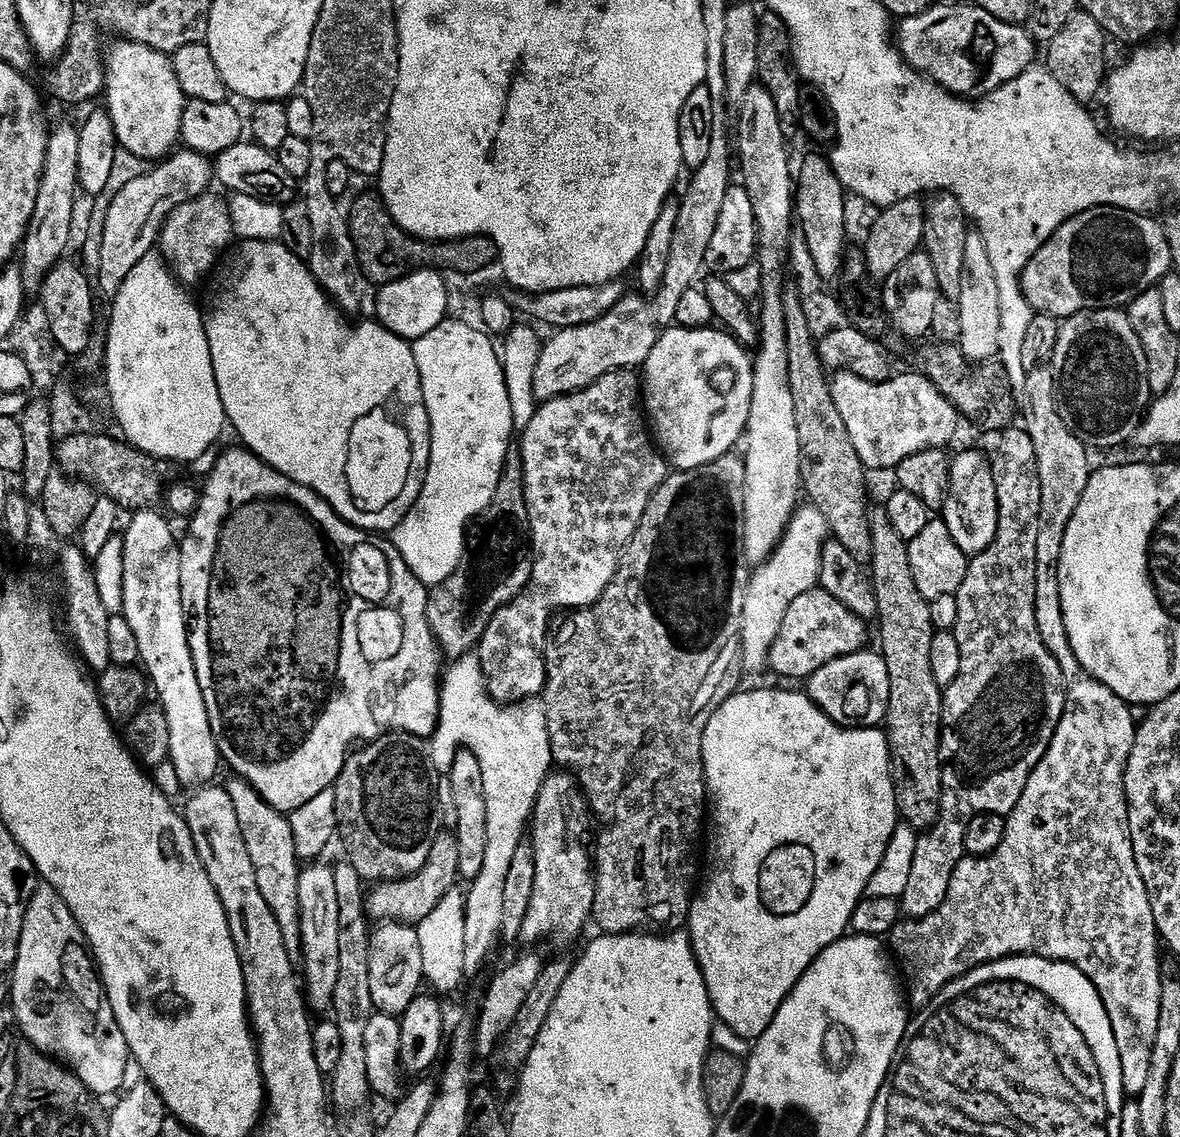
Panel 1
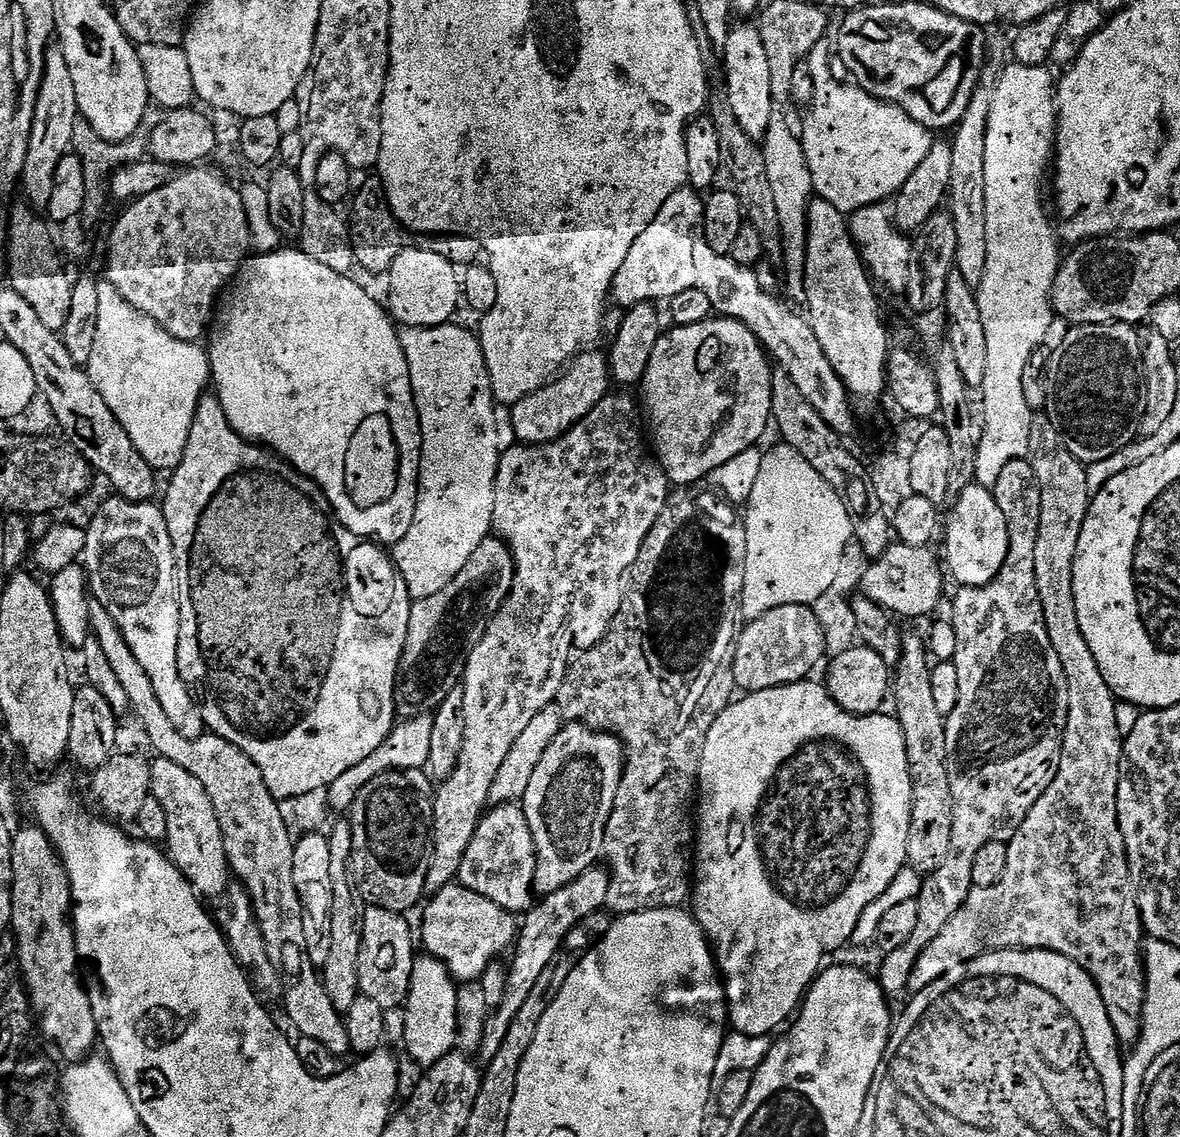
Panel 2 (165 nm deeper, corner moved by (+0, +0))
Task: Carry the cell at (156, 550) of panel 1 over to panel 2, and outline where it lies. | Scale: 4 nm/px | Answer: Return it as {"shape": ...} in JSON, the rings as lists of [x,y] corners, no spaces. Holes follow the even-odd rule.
{"shape":[[[112,496],[96,512],[85,527],[85,548],[82,564],[89,578],[89,587],[101,606],[112,615],[118,631],[124,635],[134,659],[140,663],[142,671],[148,675],[151,695],[162,702],[162,710],[174,722],[174,730],[186,738],[198,738],[205,735],[204,719],[196,706],[188,687],[182,682],[178,670],[178,626],[180,625],[180,596],[176,593],[176,563],[173,556],[173,544],[163,509],[154,502],[128,501]]]}

